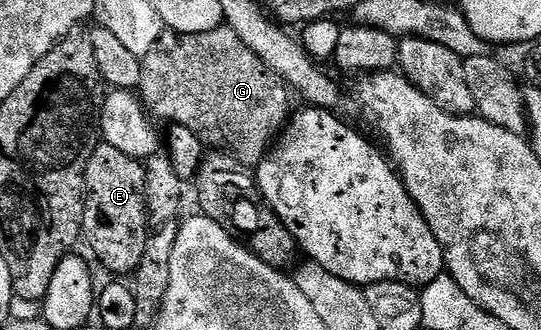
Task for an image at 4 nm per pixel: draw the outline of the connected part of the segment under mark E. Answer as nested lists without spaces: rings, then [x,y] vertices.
[[[100,142],[99,148],[93,153],[93,157],[89,160],[87,171],[87,204],[84,209],[84,221],[82,234],[85,239],[91,242],[91,247],[95,250],[95,255],[108,267],[111,271],[116,271],[116,276],[127,277],[135,272],[141,265],[141,257],[145,257],[145,245],[147,244],[147,236],[149,234],[149,220],[147,218],[147,198],[145,197],[145,173],[147,172],[146,166],[140,160],[129,157],[129,153],[121,153],[121,149],[113,149],[113,145],[109,145],[105,142]]]

